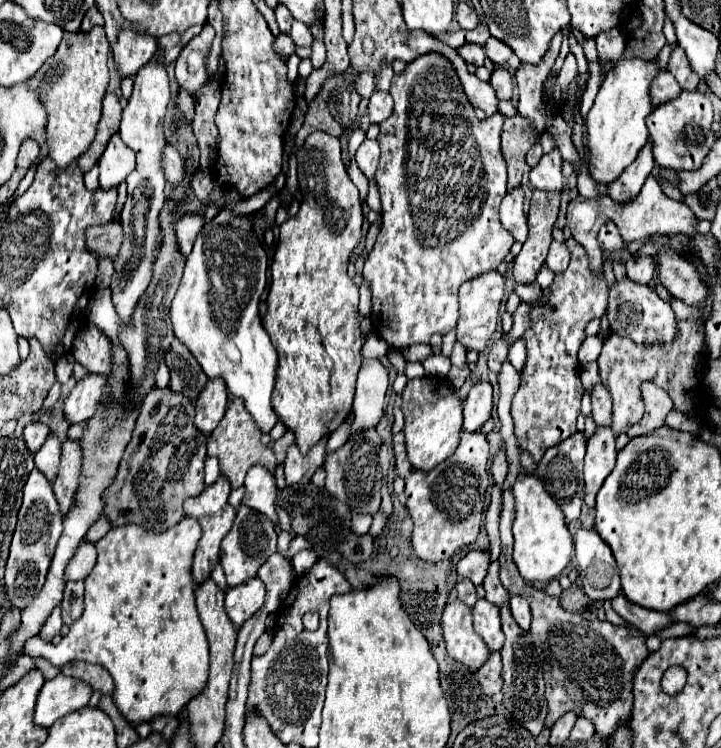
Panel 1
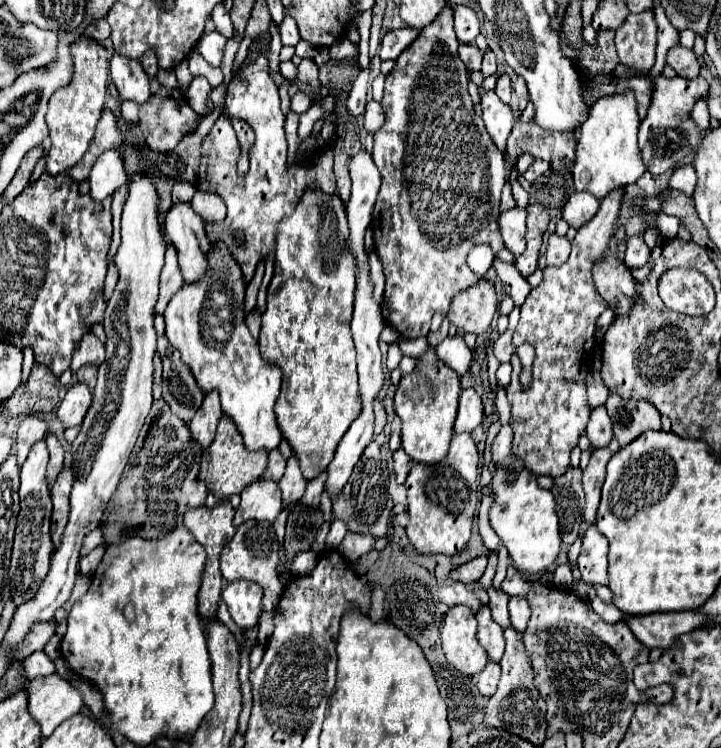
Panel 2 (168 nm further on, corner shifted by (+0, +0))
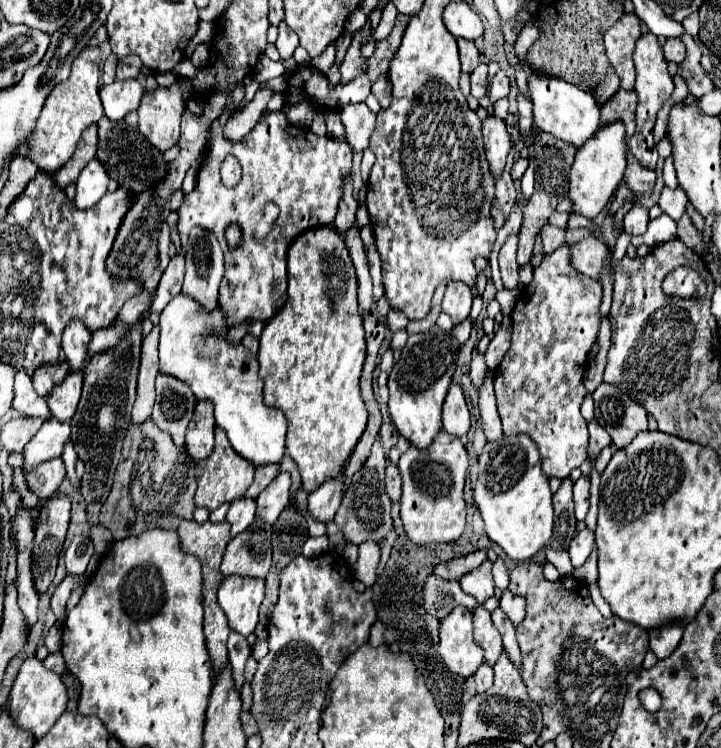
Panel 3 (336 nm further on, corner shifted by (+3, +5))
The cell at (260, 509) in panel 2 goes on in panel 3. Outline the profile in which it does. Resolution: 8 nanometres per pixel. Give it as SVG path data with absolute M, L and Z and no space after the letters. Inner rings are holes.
M239 499L233 501L225 521L231 525L231 535L239 535L245 531L255 519L255 501L253 499Z

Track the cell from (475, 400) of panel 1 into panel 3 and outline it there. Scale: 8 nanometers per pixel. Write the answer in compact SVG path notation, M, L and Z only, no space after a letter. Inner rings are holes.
M453 383L443 403L443 431L455 437L463 437L467 435L469 425L471 425L471 415L465 405L463 391L457 383Z

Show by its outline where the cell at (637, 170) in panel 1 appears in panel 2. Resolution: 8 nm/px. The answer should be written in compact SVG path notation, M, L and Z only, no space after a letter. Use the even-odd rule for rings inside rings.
M616 188L600 200L598 214L586 226L582 226L582 230L578 230L576 238L572 240L572 254L568 262L560 268L546 268L544 282L532 288L526 302L522 304L512 346L520 346L524 342L534 346L536 360L532 386L520 386L518 374L522 366L518 354L514 354L510 360L514 368L512 380L506 392L512 406L512 454L522 458L526 468L534 474L558 476L566 472L566 466L570 464L570 452L574 446L578 446L578 438L584 432L592 410L586 402L586 374L592 370L596 318L608 308L594 286L592 268L608 252L624 194L624 188Z

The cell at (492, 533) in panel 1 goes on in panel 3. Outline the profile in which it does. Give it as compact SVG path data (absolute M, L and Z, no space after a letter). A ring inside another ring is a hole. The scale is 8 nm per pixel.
M485 559L477 569L469 571L459 579L461 587L477 599L477 605L483 605L489 597L493 597L493 575L491 575L491 561Z

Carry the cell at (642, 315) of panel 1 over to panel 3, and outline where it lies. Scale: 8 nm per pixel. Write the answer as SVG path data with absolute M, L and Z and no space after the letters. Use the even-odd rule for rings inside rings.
M585 237L577 243L573 243L569 249L571 265L575 269L579 269L579 273L589 275L591 279L601 277L605 255L607 255L607 245L595 237Z

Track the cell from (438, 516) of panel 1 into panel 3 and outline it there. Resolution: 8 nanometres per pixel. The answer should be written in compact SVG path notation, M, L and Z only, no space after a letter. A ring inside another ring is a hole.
M439 433L427 449L409 447L399 459L403 479L401 493L401 521L405 533L415 545L451 543L457 541L465 529L465 501L463 485L469 467L469 455L457 437Z

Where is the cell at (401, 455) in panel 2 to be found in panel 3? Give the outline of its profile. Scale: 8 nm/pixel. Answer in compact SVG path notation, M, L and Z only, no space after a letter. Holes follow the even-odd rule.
M387 465L385 471L385 493L391 497L391 501L399 501L401 497L401 475L397 465Z

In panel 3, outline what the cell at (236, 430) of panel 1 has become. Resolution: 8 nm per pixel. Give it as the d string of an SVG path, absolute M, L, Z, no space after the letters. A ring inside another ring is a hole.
M215 429L215 449L213 453L197 463L195 467L195 477L197 477L197 491L195 491L195 507L203 507L207 511L217 509L223 503L231 503L235 499L241 499L245 495L245 489L253 481L255 467L249 465L249 461L243 461L235 449L231 449L231 443L223 429Z

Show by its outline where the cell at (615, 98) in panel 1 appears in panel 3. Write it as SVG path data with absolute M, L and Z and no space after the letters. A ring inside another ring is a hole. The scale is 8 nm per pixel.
M603 125L599 133L591 141L587 141L587 145L579 147L575 163L569 173L569 199L573 203L571 213L595 219L605 209L615 189L623 181L625 163L627 163L625 153L627 153L627 143L625 143L623 125Z

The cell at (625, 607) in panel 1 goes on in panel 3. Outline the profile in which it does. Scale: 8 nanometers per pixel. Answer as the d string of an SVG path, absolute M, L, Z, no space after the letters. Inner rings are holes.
M667 625L663 629L649 631L651 651L655 653L657 659L665 659L677 649L681 637L683 637L683 627L679 627L679 625Z

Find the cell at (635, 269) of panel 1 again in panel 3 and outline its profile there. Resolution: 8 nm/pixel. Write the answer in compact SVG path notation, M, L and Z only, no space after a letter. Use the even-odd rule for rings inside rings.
M635 203L631 207L631 211L625 215L625 233L627 235L643 235L645 229L647 229L647 223L649 223L649 211Z

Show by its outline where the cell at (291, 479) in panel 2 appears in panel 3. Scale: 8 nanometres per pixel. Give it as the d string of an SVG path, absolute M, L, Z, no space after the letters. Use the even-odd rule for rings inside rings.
M279 473L275 481L255 499L257 517L261 517L267 523L273 523L279 517L279 513L289 505L289 487L291 487L289 473Z

